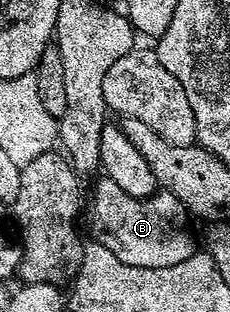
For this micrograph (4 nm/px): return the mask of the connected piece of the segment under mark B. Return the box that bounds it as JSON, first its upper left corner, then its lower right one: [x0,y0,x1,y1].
[92,175,198,268]

